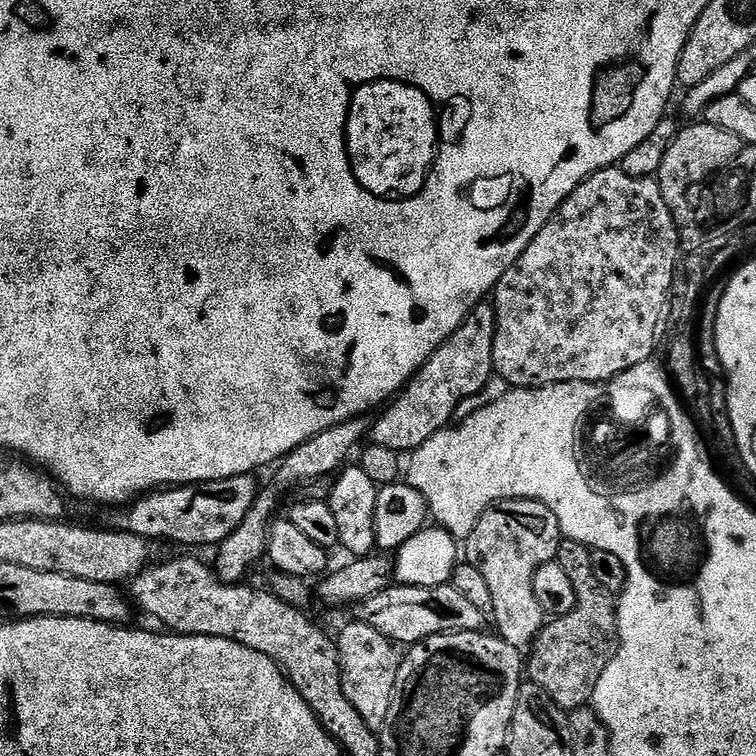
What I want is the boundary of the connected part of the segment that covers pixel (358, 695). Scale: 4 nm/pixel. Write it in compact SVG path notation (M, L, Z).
M351 622L335 637L340 652L342 690L350 698L350 706L362 714L366 726L379 734L386 726L386 714L390 714L390 702L394 698L394 686L398 682L401 653L397 645L387 640L374 626L363 622Z

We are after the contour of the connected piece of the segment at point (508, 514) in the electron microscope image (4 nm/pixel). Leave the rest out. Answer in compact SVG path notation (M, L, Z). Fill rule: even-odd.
M505 500L503 504L489 508L467 538L467 563L483 575L493 599L491 615L496 616L495 631L503 640L510 642L510 646L521 650L531 649L538 633L545 631L546 613L534 595L534 574L559 557L561 539L558 518L545 504L538 504L535 500Z

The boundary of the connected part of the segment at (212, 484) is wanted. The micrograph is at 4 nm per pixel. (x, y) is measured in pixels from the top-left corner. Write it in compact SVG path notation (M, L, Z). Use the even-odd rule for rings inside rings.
M255 475L231 476L229 480L211 480L205 484L182 484L149 492L125 507L113 518L111 527L133 532L153 542L169 540L172 544L223 544L242 522L262 491Z

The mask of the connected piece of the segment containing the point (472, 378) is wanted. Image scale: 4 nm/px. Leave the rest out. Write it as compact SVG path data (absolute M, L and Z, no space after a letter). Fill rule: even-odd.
M481 302L442 342L440 349L426 361L402 391L387 405L386 411L371 425L371 441L401 454L410 454L453 423L459 403L487 386L494 375L494 334L496 309L491 303Z

